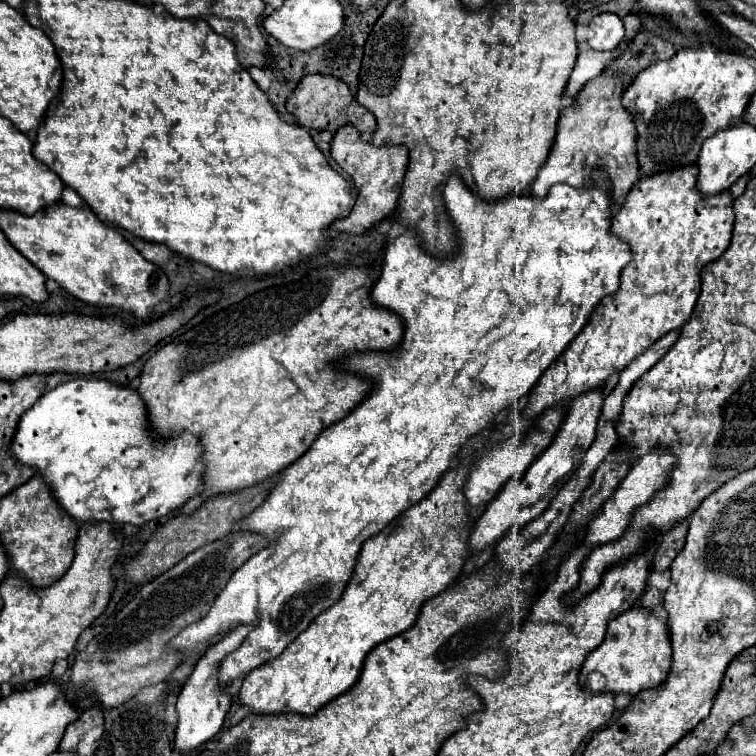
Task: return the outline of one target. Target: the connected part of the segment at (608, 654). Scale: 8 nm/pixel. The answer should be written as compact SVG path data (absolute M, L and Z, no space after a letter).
M631 608L609 622L605 640L587 656L579 672L579 684L593 670L609 676L605 692L609 694L629 694L637 696L641 690L657 688L665 682L671 668L671 642L667 636L667 626L663 620L655 618L645 608Z

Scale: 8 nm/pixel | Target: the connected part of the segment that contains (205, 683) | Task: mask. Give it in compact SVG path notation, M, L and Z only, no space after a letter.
M245 626L235 628L233 632L229 632L221 640L217 640L195 664L193 674L189 676L189 680L185 682L185 686L181 688L181 692L177 696L177 714L179 714L179 724L177 724L177 730L175 730L177 752L183 754L183 752L189 752L189 750L195 750L203 742L211 740L221 730L225 714L227 714L229 704L231 704L231 698L227 694L227 688L221 686L219 680L217 680L217 666L219 666L219 662L225 654L233 652L243 642L247 632L249 632L249 628L245 628Z

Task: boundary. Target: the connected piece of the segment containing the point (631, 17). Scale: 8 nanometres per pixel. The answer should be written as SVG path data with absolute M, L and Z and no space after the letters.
M634 13L629 14L623 18L623 23L625 27L625 38L632 40L638 33L638 27L641 26L640 16Z

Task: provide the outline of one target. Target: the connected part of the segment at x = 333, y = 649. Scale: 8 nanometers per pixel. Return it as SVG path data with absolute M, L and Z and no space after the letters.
M465 464L457 466L455 470L447 470L427 498L405 510L387 528L383 528L379 534L375 534L363 544L357 564L353 568L353 576L347 582L343 596L329 610L321 612L309 624L309 628L303 630L277 658L269 660L267 664L255 668L245 676L243 686L239 690L239 700L243 706L247 706L257 716L287 712L311 716L327 702L353 688L353 684L361 676L367 654L381 642L409 630L415 624L421 606L429 598L443 592L459 576L461 566L465 562L465 536L469 536L469 528L473 526L473 520L467 516L465 496L461 490L465 478Z

